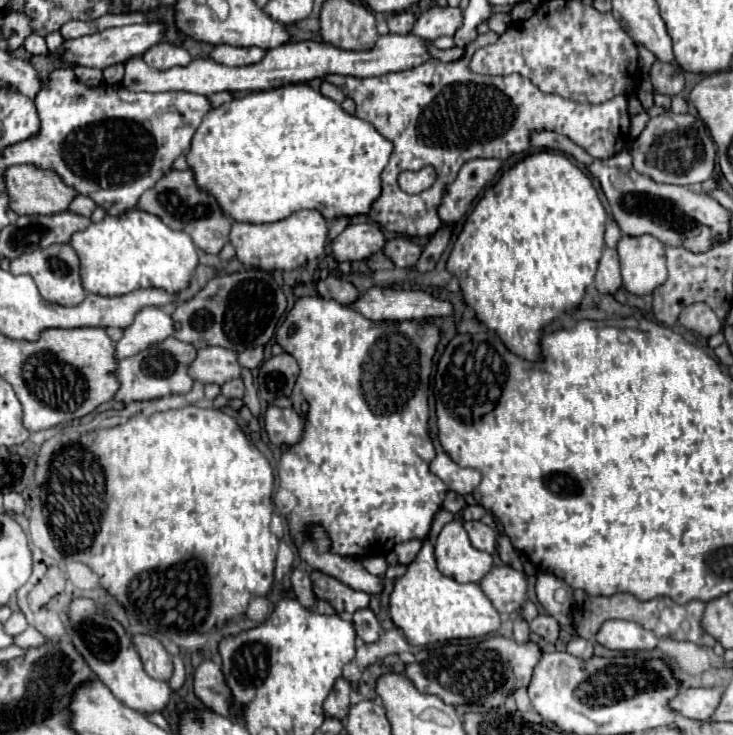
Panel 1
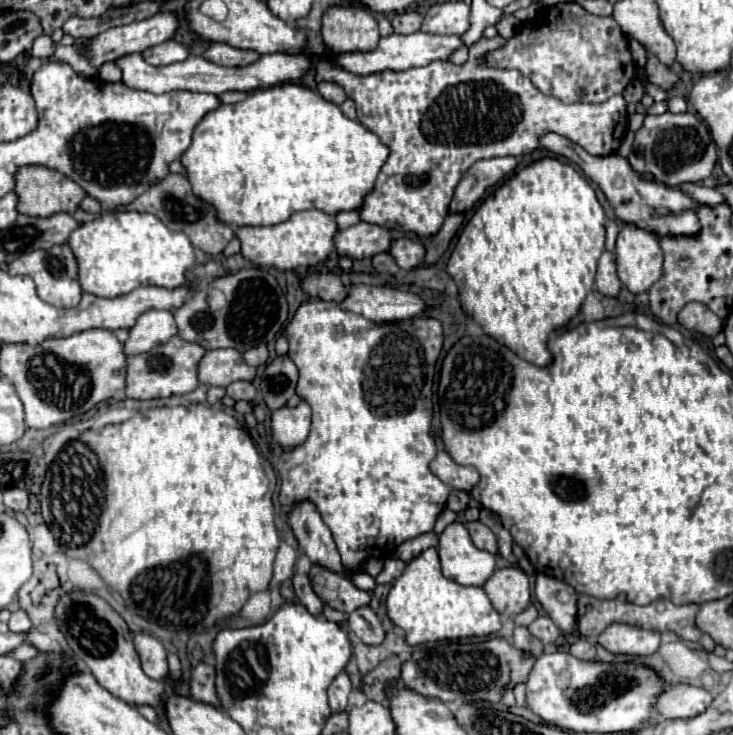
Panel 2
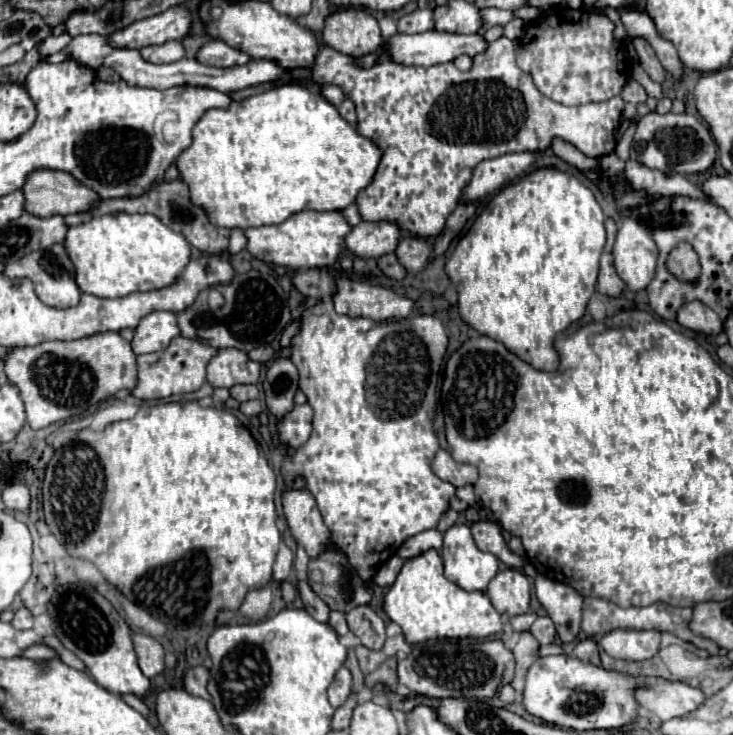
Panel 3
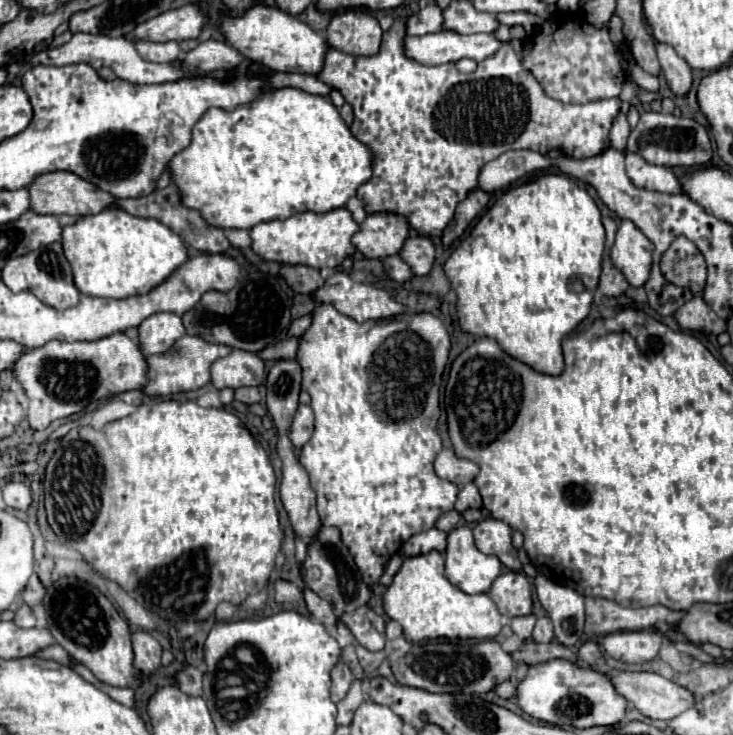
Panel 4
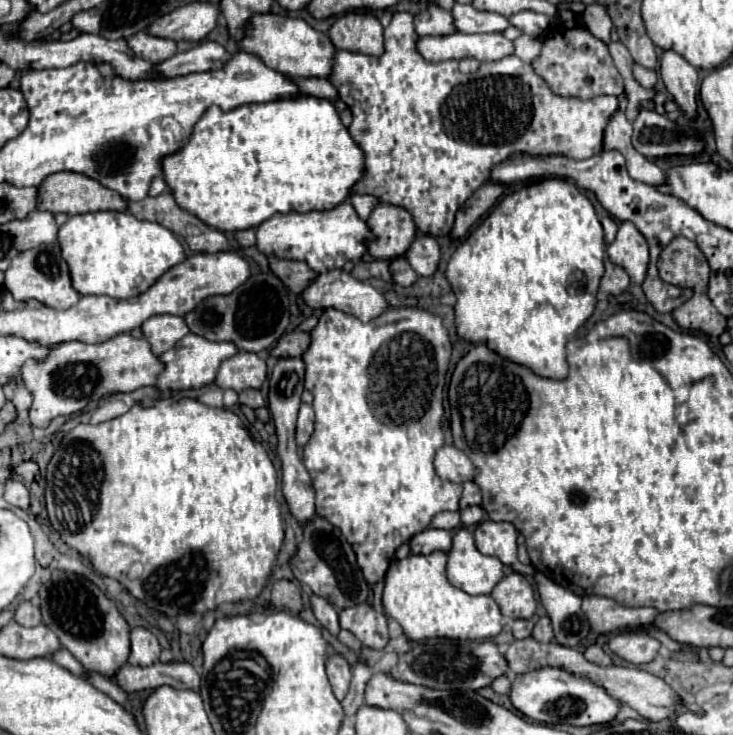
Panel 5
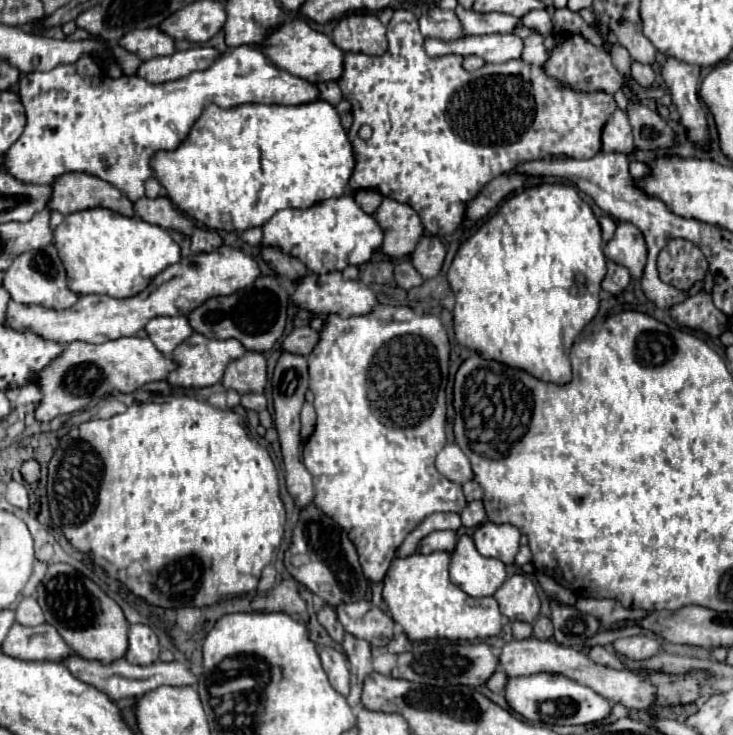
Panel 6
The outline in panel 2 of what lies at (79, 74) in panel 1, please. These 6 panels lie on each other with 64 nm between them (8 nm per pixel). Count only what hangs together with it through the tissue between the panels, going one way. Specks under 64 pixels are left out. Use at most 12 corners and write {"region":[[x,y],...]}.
{"region":[[62,30],[52,32],[54,58],[70,64],[84,78],[98,78],[74,46],[62,46]]}

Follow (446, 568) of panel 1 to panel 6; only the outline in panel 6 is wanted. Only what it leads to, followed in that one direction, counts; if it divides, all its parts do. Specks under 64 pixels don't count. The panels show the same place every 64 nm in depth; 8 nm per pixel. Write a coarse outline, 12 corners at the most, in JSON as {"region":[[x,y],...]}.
{"region":[[470,536],[450,554],[450,582],[492,596],[506,580],[498,558],[478,554]]}

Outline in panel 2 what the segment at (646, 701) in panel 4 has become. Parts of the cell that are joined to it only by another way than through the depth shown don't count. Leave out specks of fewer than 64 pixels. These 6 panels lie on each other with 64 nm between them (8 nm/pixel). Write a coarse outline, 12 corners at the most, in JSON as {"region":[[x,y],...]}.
{"region":[[686,684],[658,698],[662,718],[704,714],[714,694]]}

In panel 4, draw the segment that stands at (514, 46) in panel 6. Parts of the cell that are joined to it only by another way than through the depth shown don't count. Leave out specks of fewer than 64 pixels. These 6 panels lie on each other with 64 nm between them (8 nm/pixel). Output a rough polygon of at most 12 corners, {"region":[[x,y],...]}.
{"region":[[440,30],[406,36],[404,54],[424,66],[472,58],[502,42],[492,34]]}

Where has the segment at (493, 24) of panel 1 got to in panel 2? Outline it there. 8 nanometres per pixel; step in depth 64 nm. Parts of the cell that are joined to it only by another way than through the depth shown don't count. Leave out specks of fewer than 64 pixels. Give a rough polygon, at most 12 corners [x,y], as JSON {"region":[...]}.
{"region":[[504,14],[496,25],[498,34],[511,38],[521,22]]}

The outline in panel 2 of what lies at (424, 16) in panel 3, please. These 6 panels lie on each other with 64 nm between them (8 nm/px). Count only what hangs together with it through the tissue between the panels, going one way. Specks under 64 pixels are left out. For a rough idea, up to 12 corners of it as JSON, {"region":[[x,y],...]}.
{"region":[[402,12],[392,16],[392,28],[398,34],[420,30],[422,14]]}

